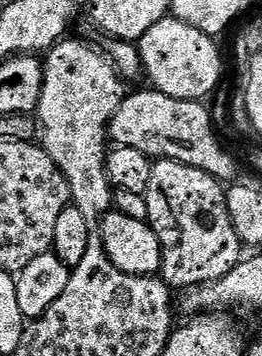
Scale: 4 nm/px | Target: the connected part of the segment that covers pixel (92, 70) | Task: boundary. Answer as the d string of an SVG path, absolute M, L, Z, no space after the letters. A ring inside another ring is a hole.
M73 36L51 46L45 55L42 91L36 111L36 118L40 123L40 144L68 180L72 205L80 208L80 212L84 212L84 216L92 224L97 223L102 215L110 213L114 204L115 187L111 186L110 173L106 171L106 142L108 143L108 127L112 116L116 116L116 108L120 108L120 104L126 99L128 87L125 85L127 83L122 75L115 70L113 62L103 51L101 54L96 47L89 46L86 42L77 42Z

